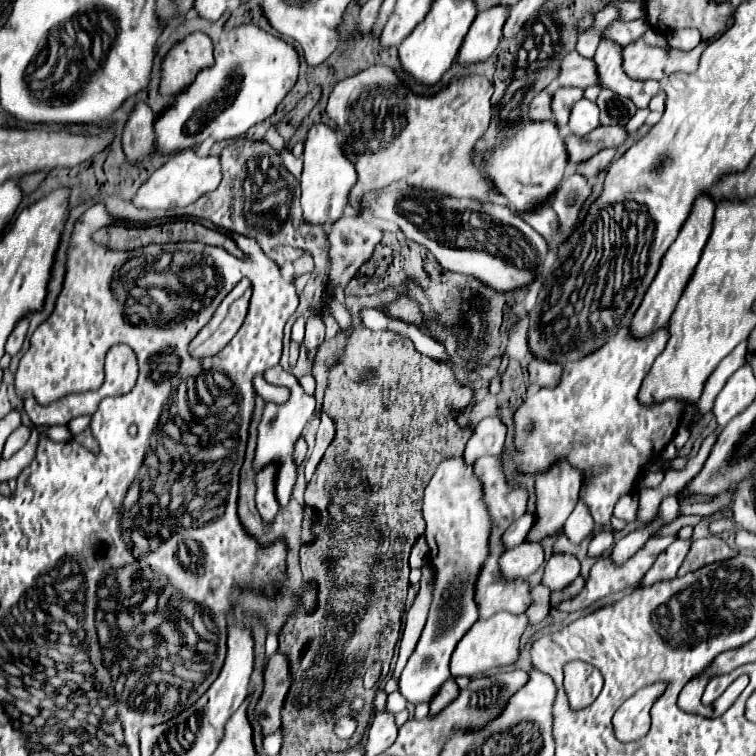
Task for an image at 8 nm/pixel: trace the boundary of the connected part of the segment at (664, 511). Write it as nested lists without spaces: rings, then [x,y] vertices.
[[[665,496],[661,500],[661,506],[659,506],[659,516],[667,522],[675,520],[677,518],[677,510],[679,510],[679,502],[677,502],[677,496]]]

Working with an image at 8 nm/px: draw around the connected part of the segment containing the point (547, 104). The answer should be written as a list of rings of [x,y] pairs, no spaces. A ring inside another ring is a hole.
[[[547,90],[539,92],[531,104],[529,104],[529,120],[535,122],[543,122],[543,120],[553,120],[553,112],[551,112],[551,94]]]

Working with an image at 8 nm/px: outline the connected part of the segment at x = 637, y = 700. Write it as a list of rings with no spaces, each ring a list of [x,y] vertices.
[[[661,682],[645,686],[619,706],[619,710],[613,716],[613,726],[621,742],[639,740],[649,732],[649,726],[651,726],[649,710],[653,702],[665,692],[665,686],[667,684],[661,684]]]

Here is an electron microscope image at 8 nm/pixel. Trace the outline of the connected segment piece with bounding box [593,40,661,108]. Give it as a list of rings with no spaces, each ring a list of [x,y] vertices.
[[[603,40],[597,48],[597,54],[593,58],[597,66],[597,82],[601,88],[613,90],[617,96],[633,100],[637,108],[647,108],[651,98],[659,92],[659,82],[649,80],[649,82],[637,82],[631,80],[623,72],[623,62],[621,62],[621,46],[615,42]]]

